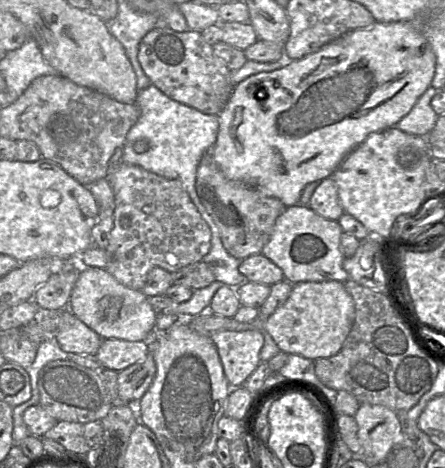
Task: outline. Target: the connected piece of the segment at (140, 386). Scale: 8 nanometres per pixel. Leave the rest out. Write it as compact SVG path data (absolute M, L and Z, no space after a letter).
M158 339L148 346L148 354L144 360L118 372L117 392L118 399L122 403L140 400L150 387L157 371L154 360L154 352L157 348Z

